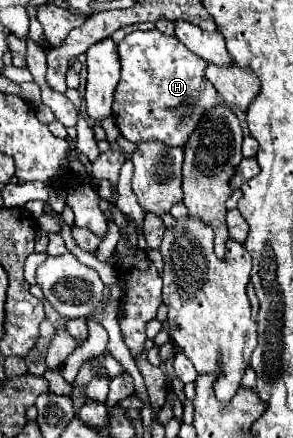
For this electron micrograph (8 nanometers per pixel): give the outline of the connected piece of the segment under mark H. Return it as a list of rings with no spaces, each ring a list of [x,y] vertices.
[[[133,31],[119,43],[119,59],[121,59],[121,79],[113,97],[113,119],[121,129],[121,135],[127,141],[143,143],[143,141],[159,141],[169,147],[185,147],[189,135],[193,135],[201,117],[213,107],[221,105],[217,89],[205,79],[205,61],[197,59],[177,37],[167,37],[153,31]]]

